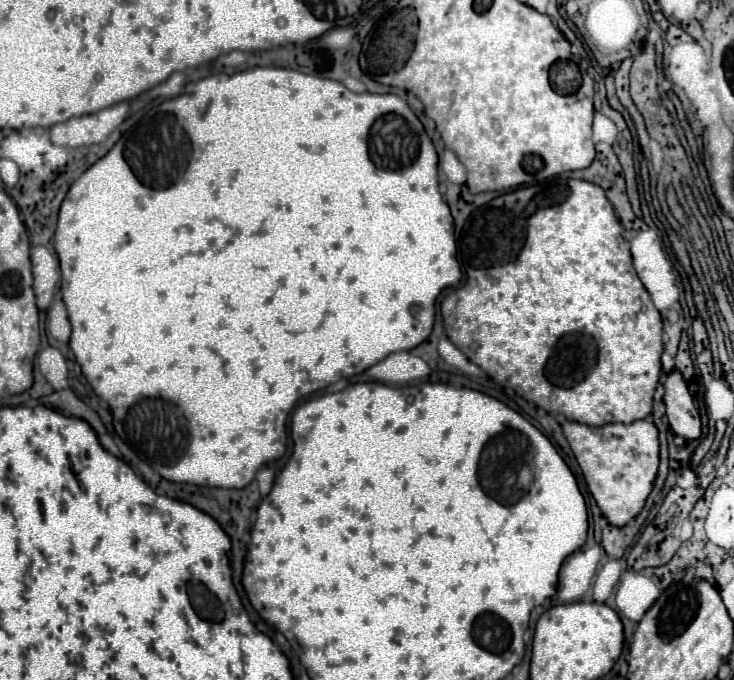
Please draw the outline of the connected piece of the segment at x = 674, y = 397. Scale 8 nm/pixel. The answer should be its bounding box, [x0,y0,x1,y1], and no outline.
[665,371,701,439]

